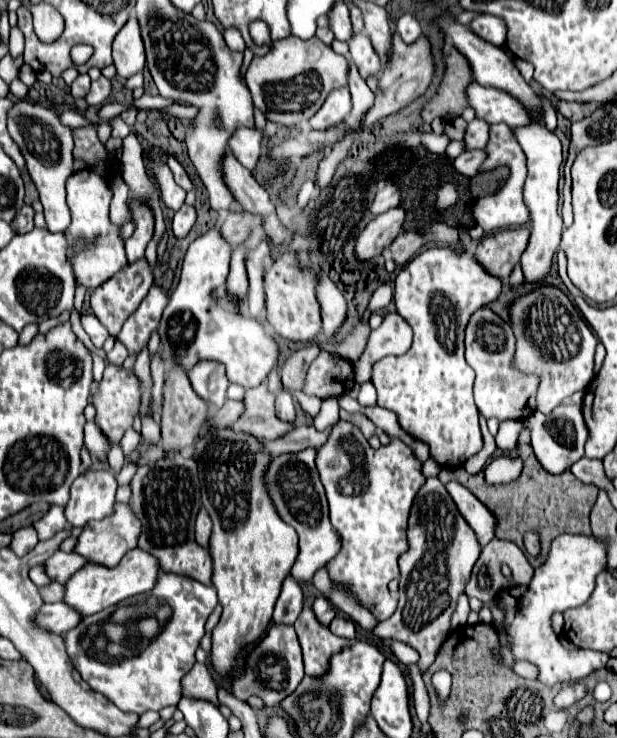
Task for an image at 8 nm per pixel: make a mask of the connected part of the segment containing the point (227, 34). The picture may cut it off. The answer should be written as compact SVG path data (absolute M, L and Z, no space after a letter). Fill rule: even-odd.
M227 28L227 30L223 30L223 38L225 38L225 42L233 48L233 50L239 50L239 52L243 52L246 44L241 36L240 32L237 32L235 28Z

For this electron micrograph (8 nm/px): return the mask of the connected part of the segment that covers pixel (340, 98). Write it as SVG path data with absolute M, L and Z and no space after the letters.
M337 88L337 90L333 90L327 96L325 104L311 118L311 126L315 130L331 128L331 126L343 122L349 112L351 112L351 96L349 96L349 90L347 88Z

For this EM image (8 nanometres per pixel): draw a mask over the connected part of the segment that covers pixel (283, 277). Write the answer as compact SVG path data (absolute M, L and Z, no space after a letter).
M293 252L281 254L267 270L265 270L265 310L271 328L289 340L313 340L321 330L321 308L315 298L315 276L309 270L301 270L297 266L297 258Z

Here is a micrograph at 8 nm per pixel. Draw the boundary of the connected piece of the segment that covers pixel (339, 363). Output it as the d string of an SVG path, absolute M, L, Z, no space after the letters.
M319 352L307 370L303 392L319 400L341 398L353 388L353 384L355 372L353 364L347 358L333 356L331 352Z

